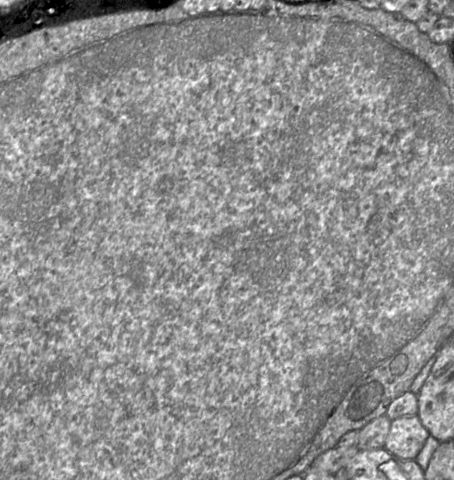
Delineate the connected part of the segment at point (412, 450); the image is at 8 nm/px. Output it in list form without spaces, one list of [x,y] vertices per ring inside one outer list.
[[[417,415],[391,420],[384,447],[402,460],[415,460],[430,435]]]

